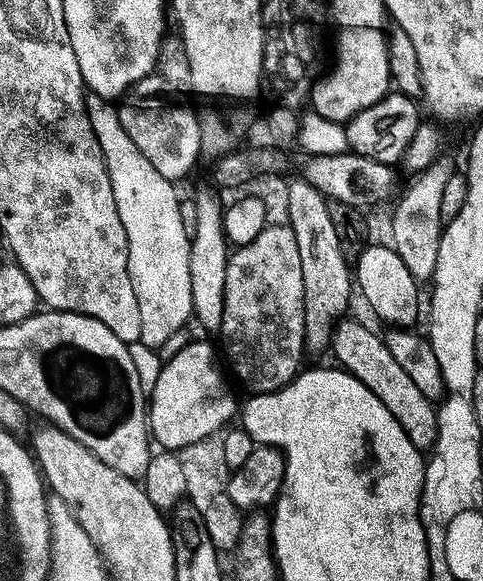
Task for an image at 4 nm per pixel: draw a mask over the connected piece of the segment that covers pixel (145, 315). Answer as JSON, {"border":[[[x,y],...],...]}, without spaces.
{"border":[[[87,97],[86,107],[100,140],[104,160],[108,164],[108,176],[112,180],[112,192],[116,192],[116,208],[120,208],[120,220],[124,220],[124,232],[128,232],[130,249],[130,279],[136,288],[136,300],[140,304],[140,317],[144,323],[142,341],[155,348],[163,348],[194,318],[192,304],[192,268],[190,267],[191,231],[188,229],[188,218],[182,215],[182,202],[178,199],[179,187],[169,182],[152,168],[147,157],[136,148],[128,133],[121,124],[119,111],[107,99]]]}

